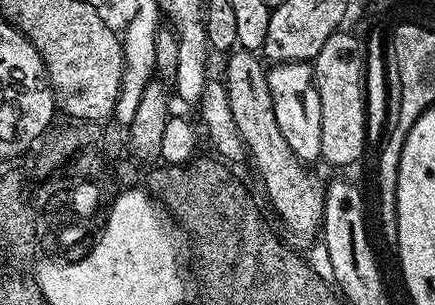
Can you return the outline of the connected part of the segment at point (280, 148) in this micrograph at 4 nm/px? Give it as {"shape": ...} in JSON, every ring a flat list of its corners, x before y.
{"shape":[[235,49,226,56,229,107,236,121,237,133,243,139,250,162,255,162,257,179,268,189,271,210,283,218,283,223,299,235,311,235,320,230,323,222,324,180,310,175,304,164,293,153,277,125,277,113,273,113,273,97,267,80,268,68,264,60,254,51]]}

